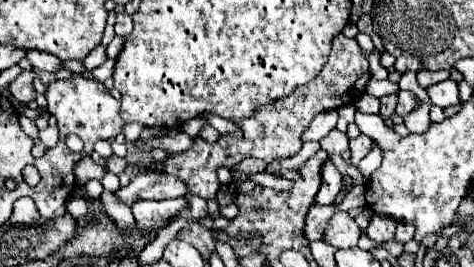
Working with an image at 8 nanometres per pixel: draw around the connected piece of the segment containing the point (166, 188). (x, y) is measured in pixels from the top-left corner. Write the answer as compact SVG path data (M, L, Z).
M139 173L127 187L119 189L119 197L125 205L133 205L137 199L175 199L189 193L187 185L167 173Z

